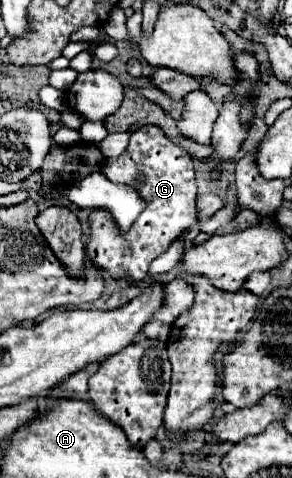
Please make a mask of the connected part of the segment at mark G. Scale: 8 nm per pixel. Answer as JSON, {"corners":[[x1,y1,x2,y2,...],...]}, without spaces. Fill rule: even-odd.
{"corners":[[143,125,139,127,131,139,127,149,119,155,119,157,107,157,105,165,103,165,103,175,111,181,111,183,121,183,121,185,129,185,137,191,137,195,147,203,145,209,141,211,141,215,133,221,129,231,123,231,113,213,109,209,93,209,87,217,89,221,89,239,85,243,85,251,87,251,87,259,99,269,109,273,113,279,123,279,129,277,133,281,143,281,147,275,147,269,151,265,151,261,155,257,159,257,161,253,165,253,169,249,169,245,183,235,183,231,187,231,189,227,193,227,197,223,197,211,195,211,195,199,197,199,197,181,195,181,195,165,193,165,193,157,179,145,175,145,157,125],[143,173,144,181,138,184,137,176]]}

